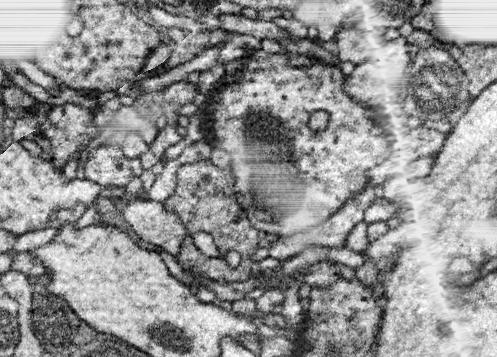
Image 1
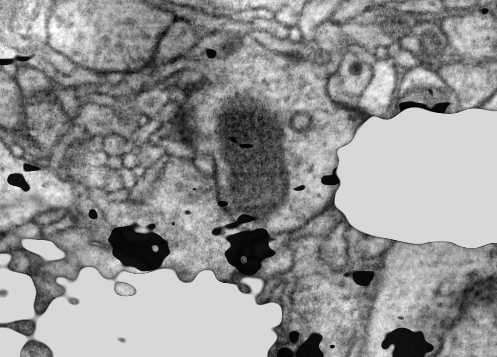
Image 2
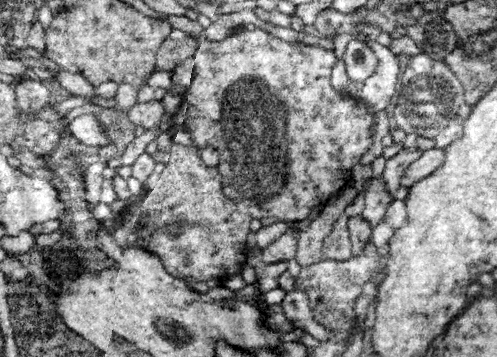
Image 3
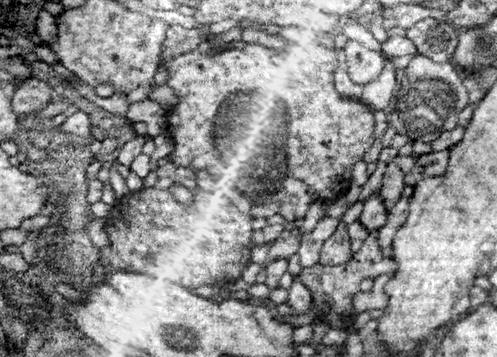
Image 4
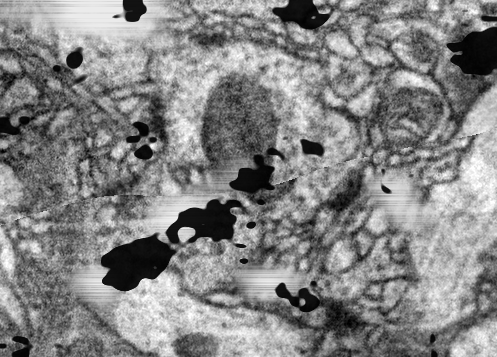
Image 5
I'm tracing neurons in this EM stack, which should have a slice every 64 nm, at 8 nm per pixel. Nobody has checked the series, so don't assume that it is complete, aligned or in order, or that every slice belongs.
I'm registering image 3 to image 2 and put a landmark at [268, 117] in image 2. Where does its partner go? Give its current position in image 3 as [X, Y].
[272, 106]

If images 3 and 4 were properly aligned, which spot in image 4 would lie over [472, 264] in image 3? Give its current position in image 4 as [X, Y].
[472, 266]

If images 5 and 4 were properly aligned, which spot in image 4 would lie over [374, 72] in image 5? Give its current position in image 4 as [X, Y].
[391, 60]

